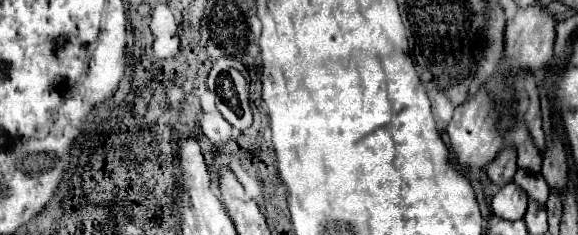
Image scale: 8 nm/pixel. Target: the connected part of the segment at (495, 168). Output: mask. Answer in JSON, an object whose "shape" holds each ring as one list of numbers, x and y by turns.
{"shape":[[515,146,501,148,501,154,487,166,487,174,495,184,505,184,513,180,513,174,517,170,517,150]]}

